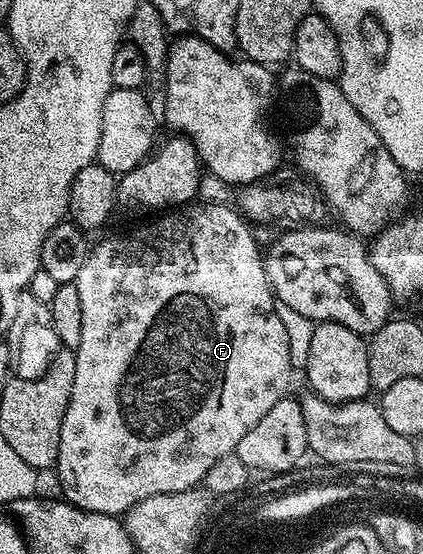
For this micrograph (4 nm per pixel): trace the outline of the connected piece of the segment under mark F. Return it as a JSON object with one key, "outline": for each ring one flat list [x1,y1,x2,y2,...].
{"outline":[[203,202,189,203,149,220,152,220,149,224,140,224,121,236,108,236,101,244,93,243,74,282,82,308,82,334,75,350,74,390,62,418,54,473,60,479,63,499,67,503,113,518,129,512,136,503,156,494,197,487,206,478,210,466,214,466,218,458,236,452,238,442,242,442,242,438,246,438,246,434,250,434,254,426,262,422,263,416,273,409,276,402,289,395,288,383,294,375,290,362,290,342,286,342,286,330,276,309,278,301,264,269,262,248,255,242,249,221,235,207]]}

